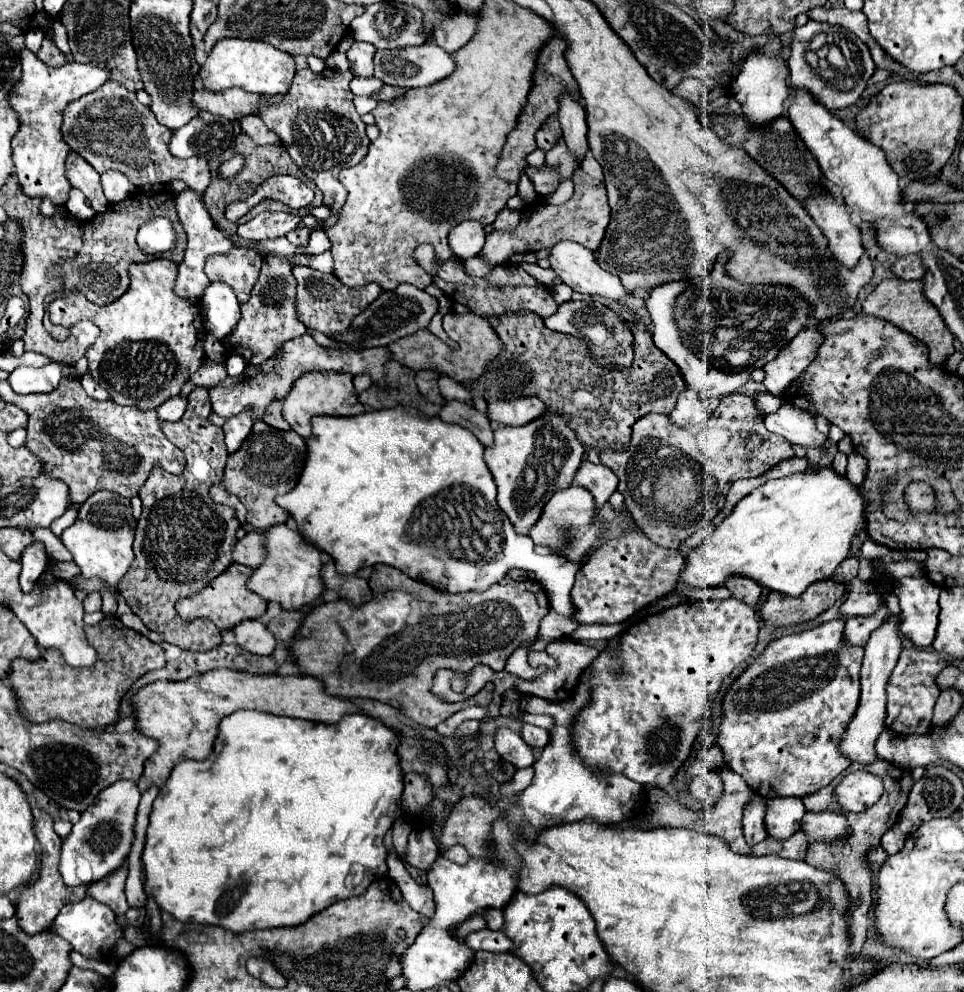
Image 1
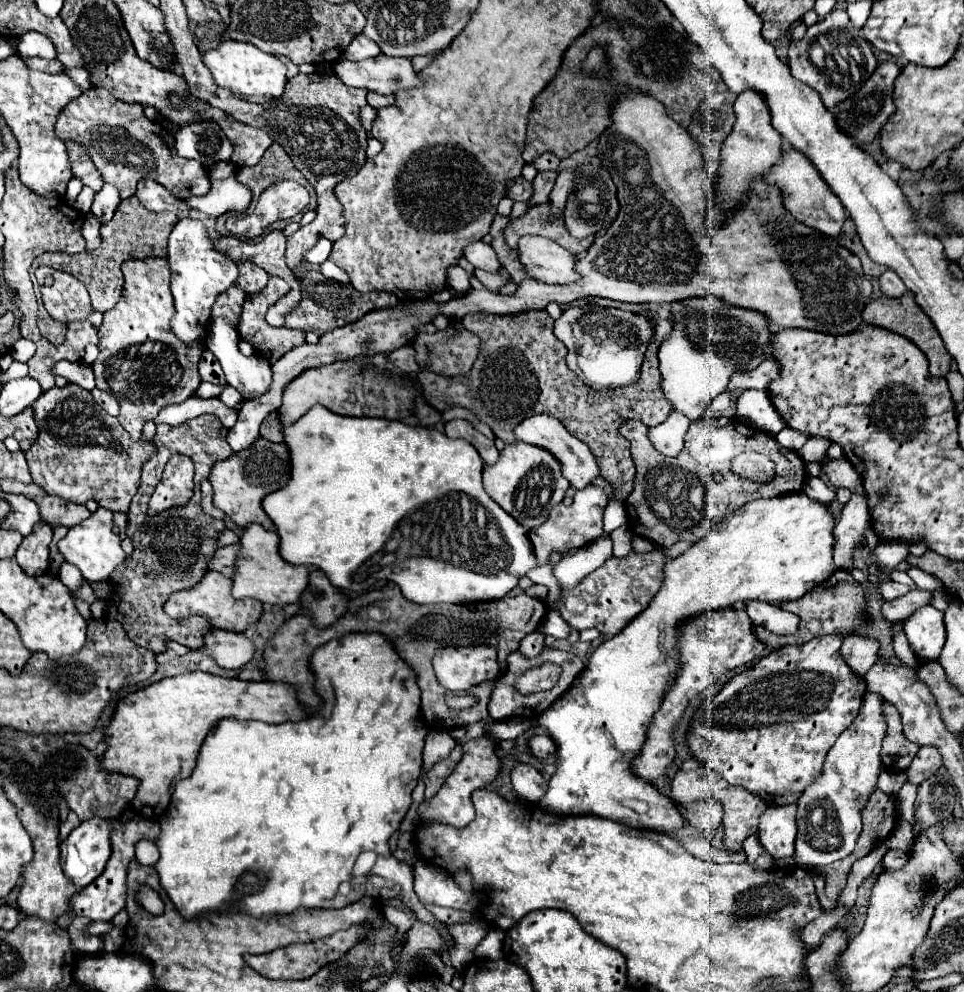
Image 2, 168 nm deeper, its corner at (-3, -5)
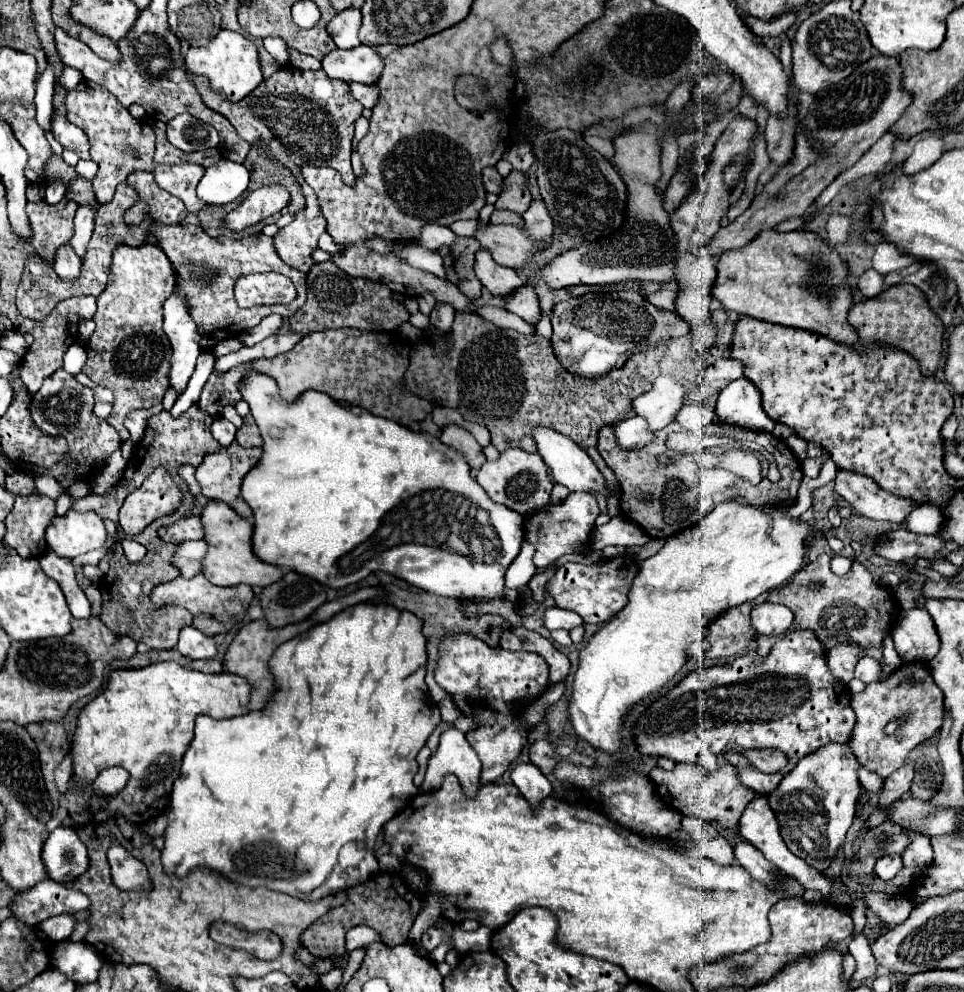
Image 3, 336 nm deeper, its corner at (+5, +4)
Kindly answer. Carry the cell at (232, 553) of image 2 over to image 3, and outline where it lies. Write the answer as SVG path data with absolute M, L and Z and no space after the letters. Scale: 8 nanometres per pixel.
M204 540L198 542L184 542L178 546L174 554L174 566L180 568L184 578L192 578L202 572L202 558L208 552L208 544Z

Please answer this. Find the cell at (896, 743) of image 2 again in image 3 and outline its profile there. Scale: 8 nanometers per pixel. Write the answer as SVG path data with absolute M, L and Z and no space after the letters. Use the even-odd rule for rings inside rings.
M924 662L902 664L894 674L874 684L868 684L866 690L860 694L852 694L850 704L856 714L856 726L850 740L852 752L858 758L860 766L876 772L882 778L890 776L890 772L900 768L902 760L906 760L912 748L916 748L942 728L946 712L944 694L932 680L932 674ZM902 712L910 712L910 720L906 720L906 724L902 724L892 736L884 734L886 724L902 716Z

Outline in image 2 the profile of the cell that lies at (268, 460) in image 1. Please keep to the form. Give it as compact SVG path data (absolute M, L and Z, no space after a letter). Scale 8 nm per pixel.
M258 437L250 449L232 453L228 459L218 461L210 471L210 483L214 489L214 505L222 509L238 527L248 527L250 523L258 523L264 529L274 529L274 523L266 517L262 509L262 499L282 489L290 479L290 457L284 443L270 443Z

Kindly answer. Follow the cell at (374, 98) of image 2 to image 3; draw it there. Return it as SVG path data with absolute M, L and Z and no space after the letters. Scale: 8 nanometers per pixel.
M352 84L350 92L352 92L352 96L354 96L356 100L360 100L360 104L362 104L364 108L372 108L372 104L376 104L376 100L378 100L378 96L380 96L380 88L378 88L376 84L372 84L372 86Z

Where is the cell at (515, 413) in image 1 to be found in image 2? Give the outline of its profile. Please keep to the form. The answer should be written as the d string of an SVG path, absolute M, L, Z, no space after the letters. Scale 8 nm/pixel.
M534 415L530 419L524 419L514 429L514 433L518 441L526 441L528 445L538 445L540 449L546 449L548 453L554 453L554 457L558 457L558 463L562 465L562 475L570 481L572 489L584 489L584 485L590 485L600 475L600 469L592 451L580 439L570 435L558 419L550 415Z

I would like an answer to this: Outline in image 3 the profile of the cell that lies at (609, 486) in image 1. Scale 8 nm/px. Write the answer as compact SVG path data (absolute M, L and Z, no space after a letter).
M570 492L564 502L560 502L560 504L550 502L548 506L544 506L538 512L534 512L532 516L528 516L526 518L526 540L530 544L534 544L534 548L536 548L534 564L538 568L546 568L564 554L588 550L590 532L594 528L594 520L598 514L600 514L600 510L598 510L594 494Z

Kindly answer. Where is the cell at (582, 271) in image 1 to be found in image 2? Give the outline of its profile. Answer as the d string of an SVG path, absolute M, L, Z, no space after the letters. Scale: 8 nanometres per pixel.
M532 235L522 237L518 241L518 259L524 265L526 275L532 279L538 279L544 283L562 283L562 285L574 283L578 279L578 273L574 271L574 263L576 263L574 255L546 237L532 237Z

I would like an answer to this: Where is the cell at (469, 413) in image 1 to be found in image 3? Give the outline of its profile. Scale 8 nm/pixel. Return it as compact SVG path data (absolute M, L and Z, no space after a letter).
M450 424L450 426L442 428L440 440L444 444L450 444L452 448L458 448L460 452L464 452L472 470L478 470L486 462L486 456L482 452L482 446L474 440L472 432L468 432L466 428L462 428L458 424Z

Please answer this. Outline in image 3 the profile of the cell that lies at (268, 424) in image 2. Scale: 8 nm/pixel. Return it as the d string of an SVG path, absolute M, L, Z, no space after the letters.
M248 414L248 416L244 418L244 424L242 424L242 428L238 430L236 440L238 440L242 446L262 446L262 434L260 434L258 424L256 424L256 420L252 418L252 414Z

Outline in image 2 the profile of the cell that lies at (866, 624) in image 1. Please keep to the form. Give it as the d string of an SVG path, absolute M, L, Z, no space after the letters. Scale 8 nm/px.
M848 635L842 643L840 653L848 663L848 667L856 675L864 677L866 671L878 661L878 647L880 645L874 639L866 639L862 635Z

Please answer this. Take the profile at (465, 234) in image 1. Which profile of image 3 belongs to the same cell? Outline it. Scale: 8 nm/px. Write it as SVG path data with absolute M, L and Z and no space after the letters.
M478 248L476 252L476 264L474 264L478 280L496 296L508 296L514 288L522 286L524 282L520 276L502 264L498 264L492 254L486 248Z

